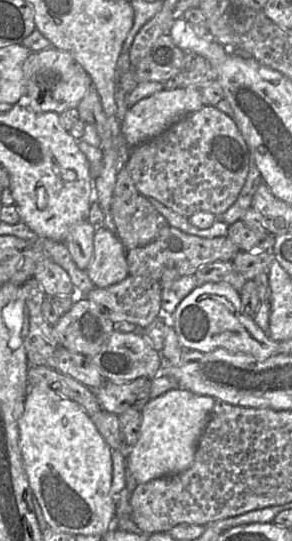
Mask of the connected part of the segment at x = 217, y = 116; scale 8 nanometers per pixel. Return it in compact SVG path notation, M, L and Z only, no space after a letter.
M204 105L172 125L161 135L130 151L125 169L138 193L153 198L186 218L199 211L222 215L238 198L248 176L250 152L235 121L215 106Z

